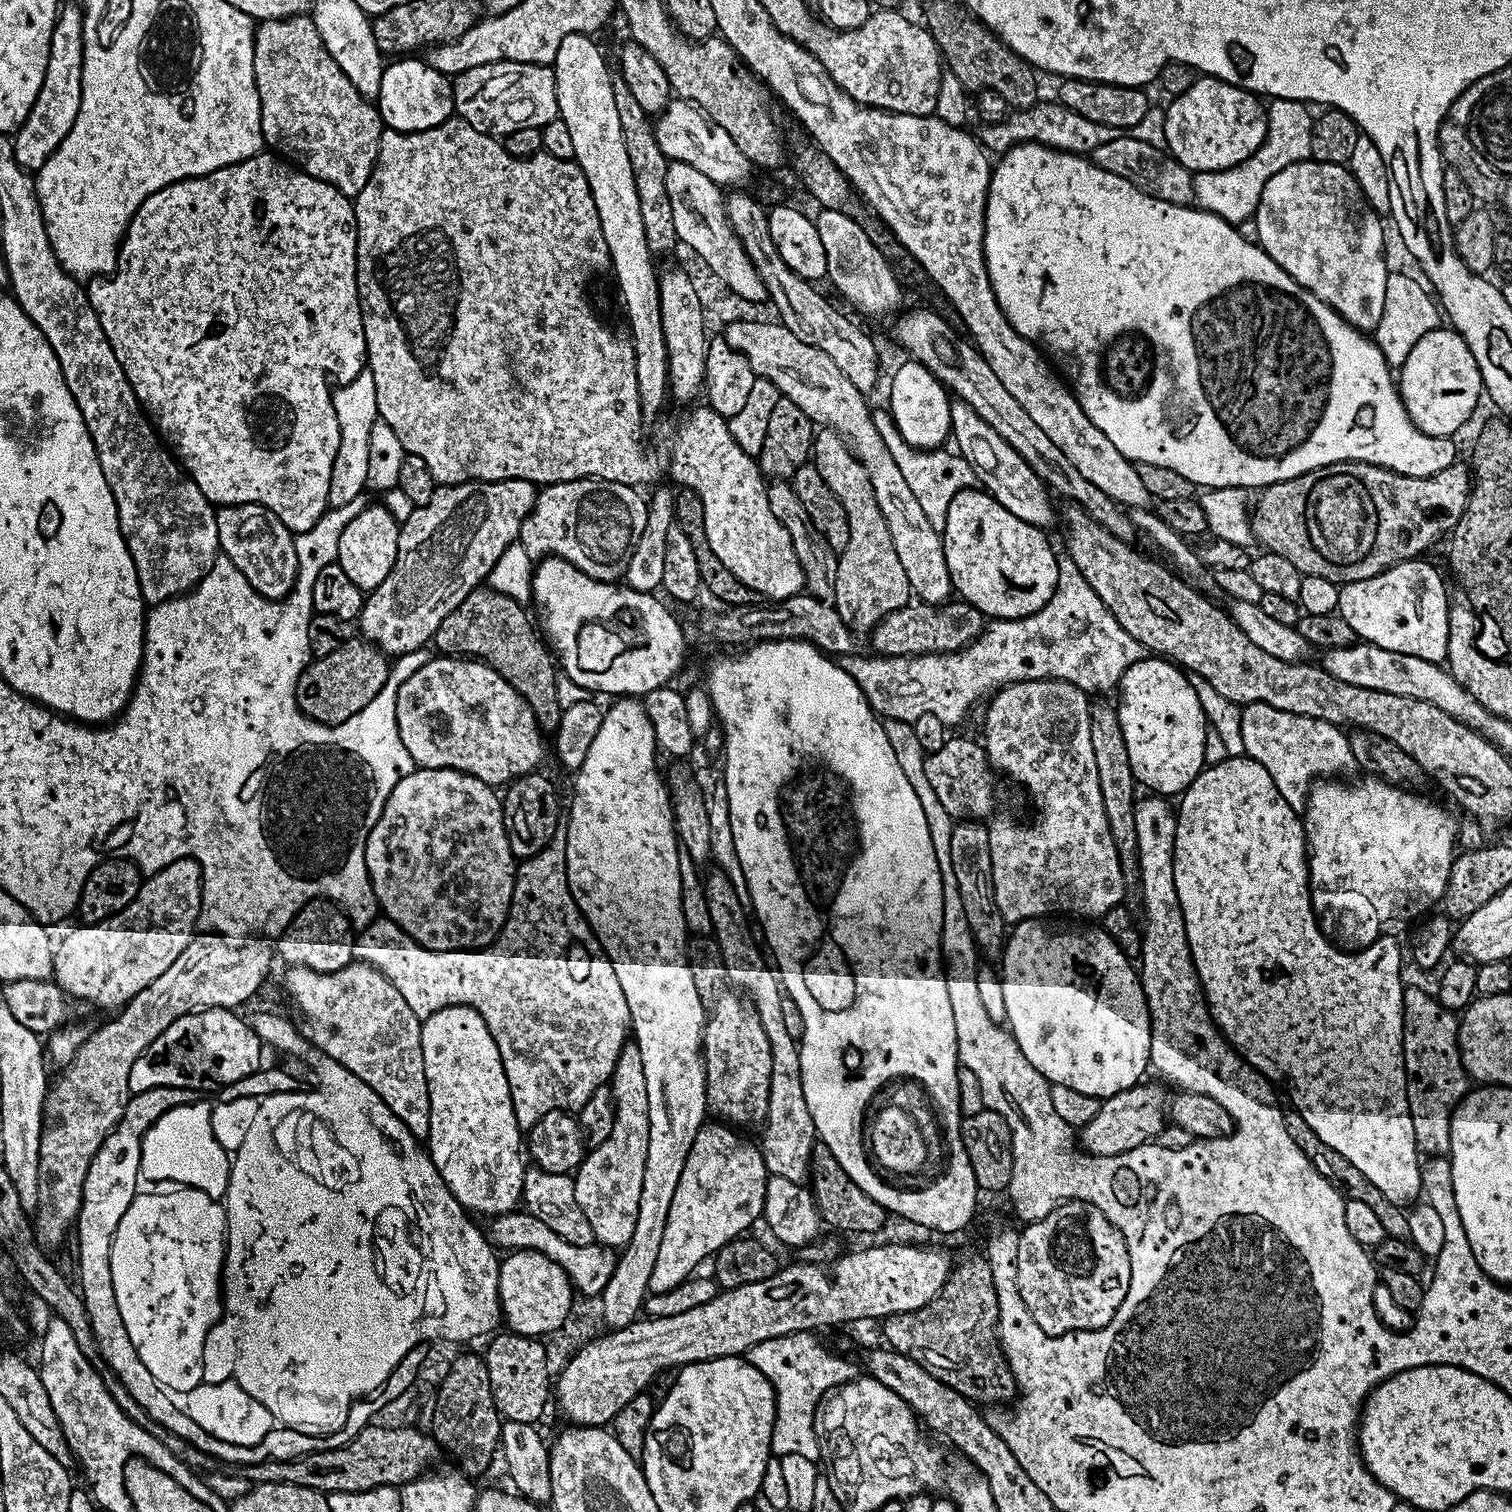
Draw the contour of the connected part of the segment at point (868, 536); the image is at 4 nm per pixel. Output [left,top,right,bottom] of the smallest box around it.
[810,427,912,633]

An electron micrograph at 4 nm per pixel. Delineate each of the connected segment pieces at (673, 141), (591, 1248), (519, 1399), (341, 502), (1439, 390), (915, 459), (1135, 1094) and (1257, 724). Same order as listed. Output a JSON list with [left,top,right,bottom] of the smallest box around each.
[[654,99,754,186],[486,1210,617,1297],[482,1330,550,1425],[329,370,378,509],[1398,326,1482,438],[890,434,977,530],[1078,1082,1166,1156],[1240,704,1356,810]]

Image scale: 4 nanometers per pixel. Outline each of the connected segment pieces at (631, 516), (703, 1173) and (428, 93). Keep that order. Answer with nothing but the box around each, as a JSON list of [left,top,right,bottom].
[[518,480,648,582],[649,1122,769,1293],[376,56,455,132]]

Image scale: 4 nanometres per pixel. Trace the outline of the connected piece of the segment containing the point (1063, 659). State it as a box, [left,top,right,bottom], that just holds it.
[839,554,1146,726]

